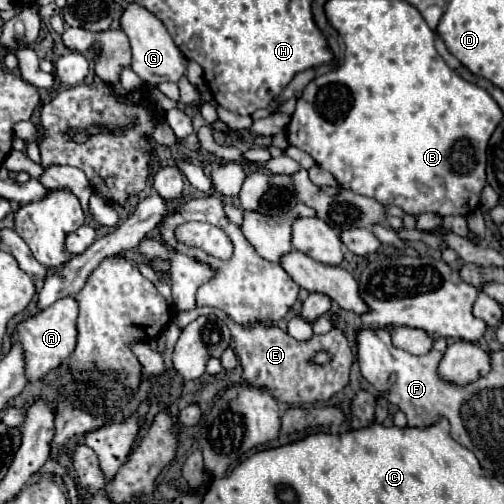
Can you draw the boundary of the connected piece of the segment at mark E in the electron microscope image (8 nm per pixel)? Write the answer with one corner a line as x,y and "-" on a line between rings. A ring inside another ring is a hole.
195,307
189,311
178,314
176,325
180,330
201,315
216,315
222,317
236,341
236,355
244,367
244,377
252,385
266,385
272,389
274,397
278,401
290,403
290,405
304,405
304,403
316,403
316,401
328,401
334,393
344,389
350,383
350,345
340,327
334,323
330,333
326,335
312,335
308,341
296,341
290,337
286,331
274,325
262,325
262,321
250,323
250,325
240,325
232,321
224,311
214,309
214,307
-
316,347
326,347
332,353
330,365
310,365
308,359
314,355

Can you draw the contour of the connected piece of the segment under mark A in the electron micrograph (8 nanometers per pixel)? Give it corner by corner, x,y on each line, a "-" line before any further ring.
64,297
64,299
58,299
54,305
38,311
36,315
30,315
28,319
22,319
20,323
16,323
14,335
16,335
16,343
22,349
24,375
30,383
42,379
48,371
56,369
62,361
70,357
76,345
76,325
74,325
76,317
78,317
78,305
74,297

